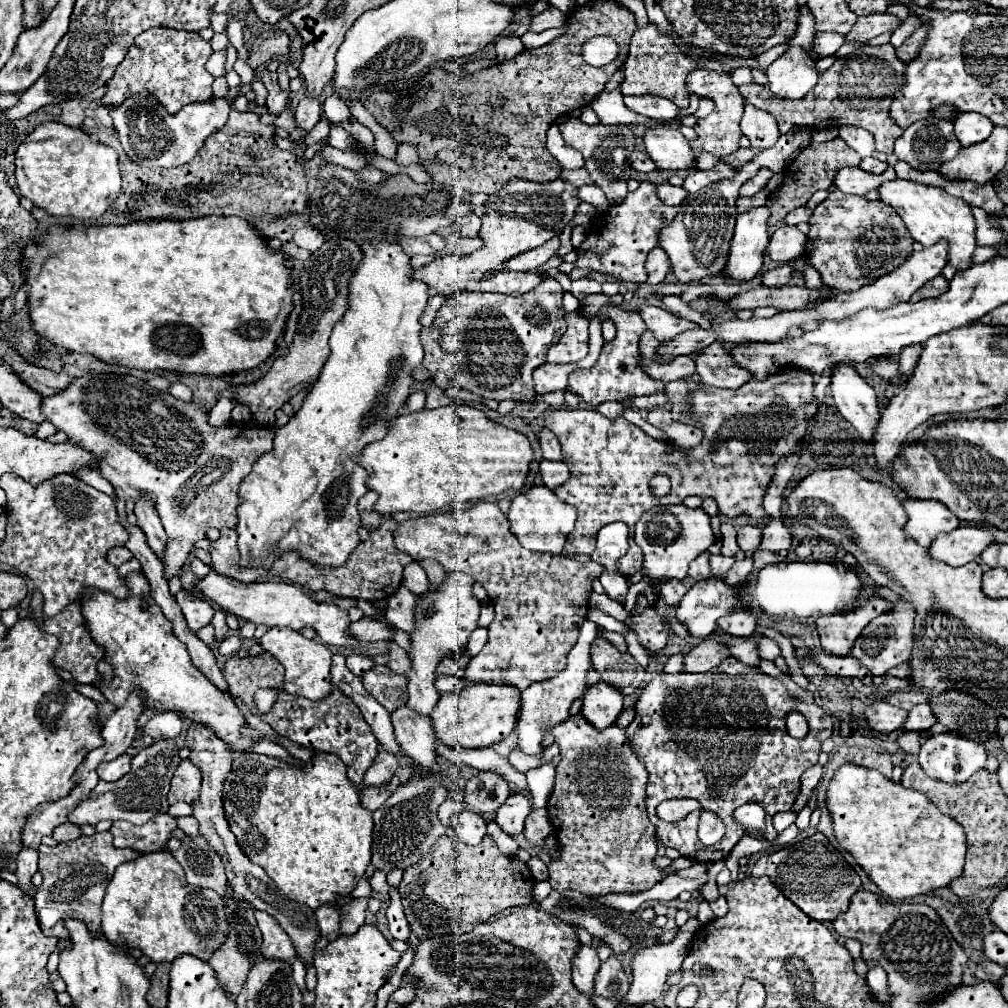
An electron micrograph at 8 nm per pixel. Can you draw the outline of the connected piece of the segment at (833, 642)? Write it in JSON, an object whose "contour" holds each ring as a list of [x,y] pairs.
{"contour":[[[870,597],[864,605],[840,613],[826,615],[816,621],[816,629],[820,635],[822,649],[830,655],[848,655],[860,631],[878,615],[886,613],[892,605],[882,597]]]}

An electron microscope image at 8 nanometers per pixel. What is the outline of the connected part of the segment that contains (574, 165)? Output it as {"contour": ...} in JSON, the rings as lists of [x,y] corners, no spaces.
{"contour":[[[556,123],[548,129],[548,151],[558,159],[558,163],[564,169],[580,169],[580,167],[584,167],[584,159],[582,159],[580,151],[572,149],[572,147],[568,147],[564,143]]]}

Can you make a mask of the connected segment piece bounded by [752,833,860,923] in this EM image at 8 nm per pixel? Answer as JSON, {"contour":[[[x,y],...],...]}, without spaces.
{"contour":[[[814,833],[808,839],[786,845],[770,855],[762,855],[752,867],[752,877],[762,875],[770,877],[798,909],[822,923],[834,921],[840,913],[844,913],[848,909],[850,897],[860,887],[860,877],[856,875],[856,871],[846,863],[844,855],[828,843],[822,833]]]}

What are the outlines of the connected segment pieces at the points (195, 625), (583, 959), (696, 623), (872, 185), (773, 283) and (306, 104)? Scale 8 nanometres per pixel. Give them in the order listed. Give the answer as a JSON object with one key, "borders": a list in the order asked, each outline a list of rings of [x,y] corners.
{"borders":[[[[180,591],[176,595],[176,601],[182,607],[182,613],[186,617],[186,623],[190,627],[190,631],[198,631],[212,621],[214,609],[206,599],[200,599],[200,597],[196,597],[188,591]]],[[[580,945],[572,957],[572,979],[578,991],[592,995],[594,993],[594,975],[598,971],[600,959],[596,949],[590,945]]],[[[710,555],[710,567],[712,567],[712,573],[714,573],[714,579],[708,579],[708,581],[700,581],[696,583],[684,597],[682,601],[678,603],[676,607],[676,617],[678,621],[686,627],[686,631],[692,635],[692,637],[708,637],[716,631],[716,621],[722,617],[722,615],[728,615],[732,609],[734,609],[734,603],[738,601],[738,595],[736,595],[736,589],[726,585],[720,575],[724,575],[734,563],[734,557],[724,557],[724,555]]],[[[842,167],[838,169],[838,173],[834,175],[832,185],[836,189],[840,189],[842,193],[850,193],[850,195],[864,195],[872,189],[878,189],[882,181],[890,181],[894,179],[894,167],[888,167],[882,175],[872,175],[862,171],[860,167]]],[[[778,265],[774,269],[768,269],[762,273],[762,283],[766,287],[782,287],[790,281],[792,275],[792,267],[790,265]]],[[[304,95],[304,99],[296,107],[296,127],[310,131],[320,121],[320,111],[322,111],[322,101]]]]}

